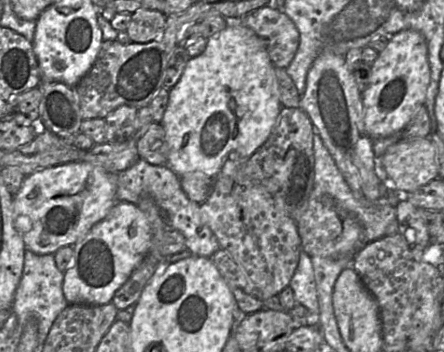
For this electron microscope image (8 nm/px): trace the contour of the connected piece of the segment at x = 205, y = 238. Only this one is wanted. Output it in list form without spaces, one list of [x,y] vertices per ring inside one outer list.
[[[139,158],[131,167],[117,174],[116,200],[135,205],[143,196],[151,197],[168,215],[170,228],[183,234],[186,248],[192,254],[210,257],[221,247],[211,229],[202,221],[200,204],[191,201],[181,188],[180,177],[168,165],[152,165]]]

